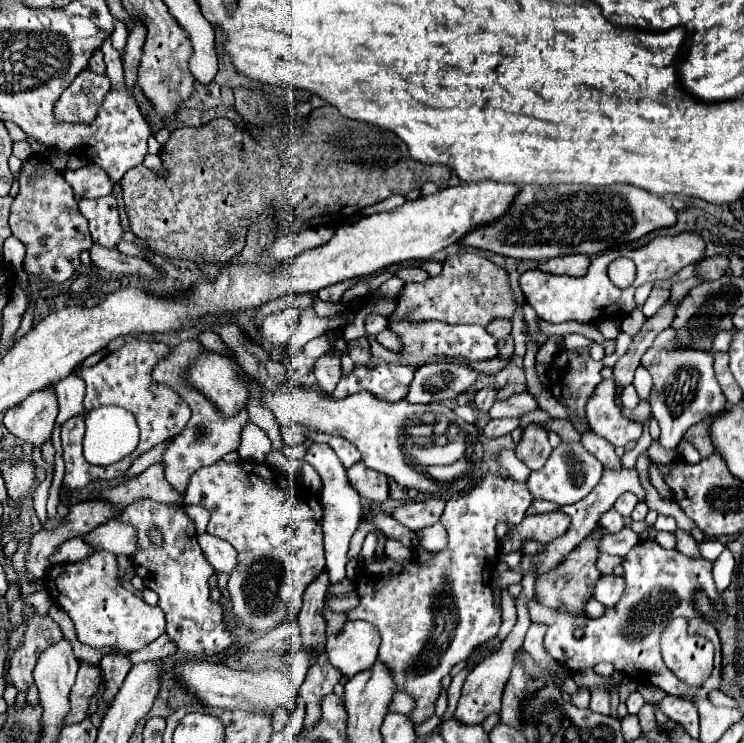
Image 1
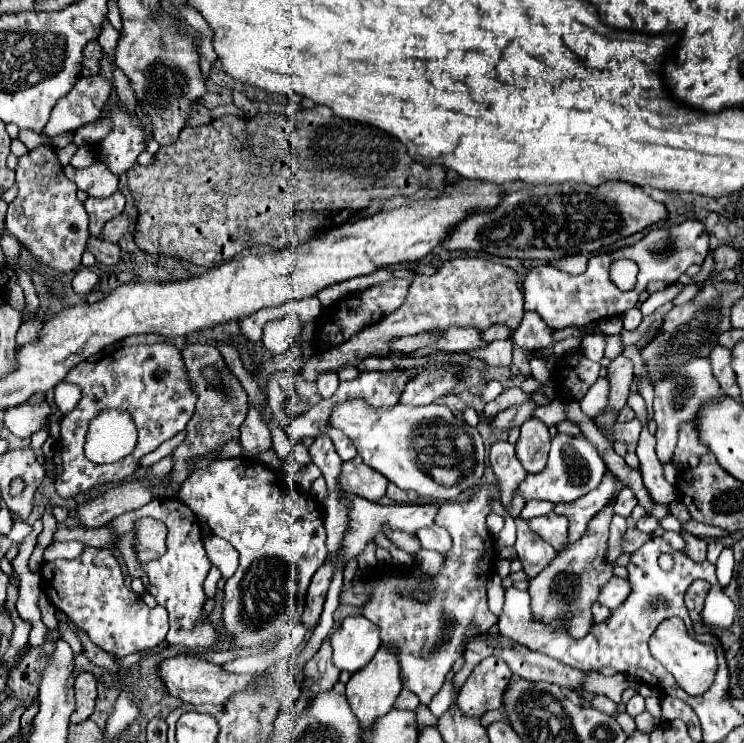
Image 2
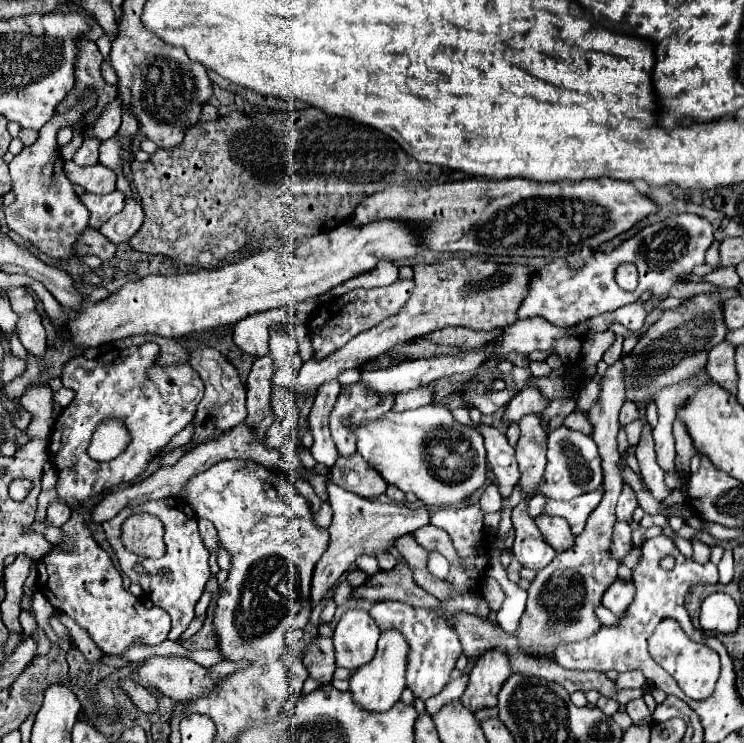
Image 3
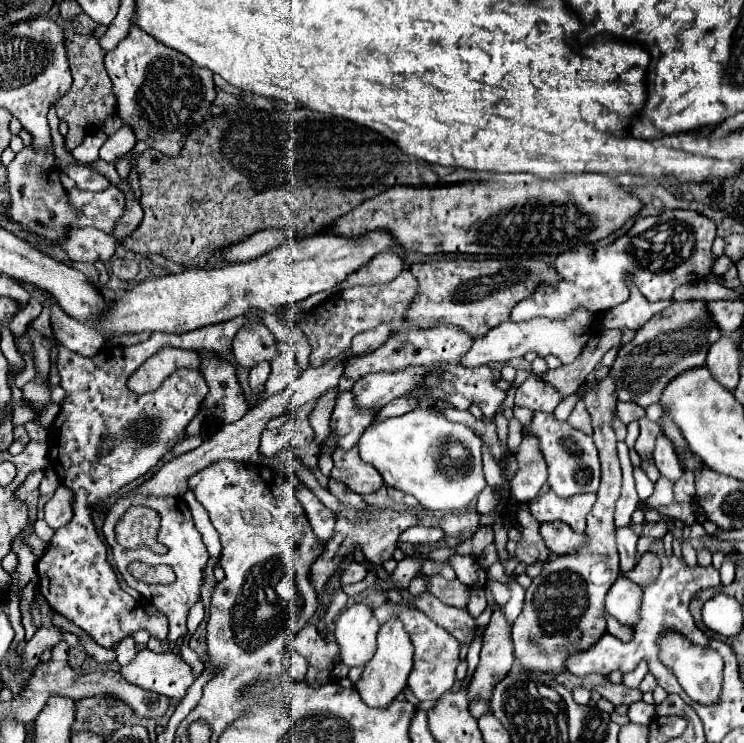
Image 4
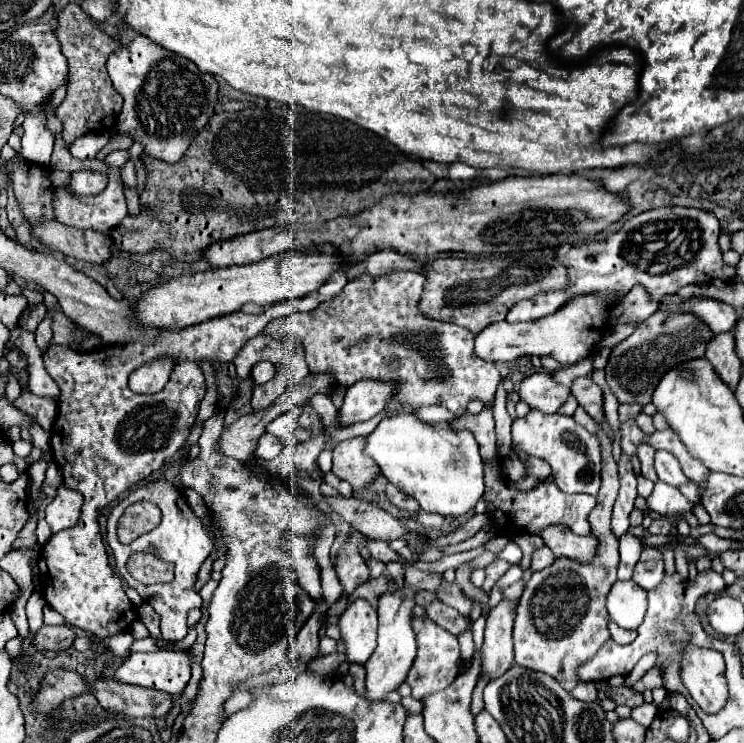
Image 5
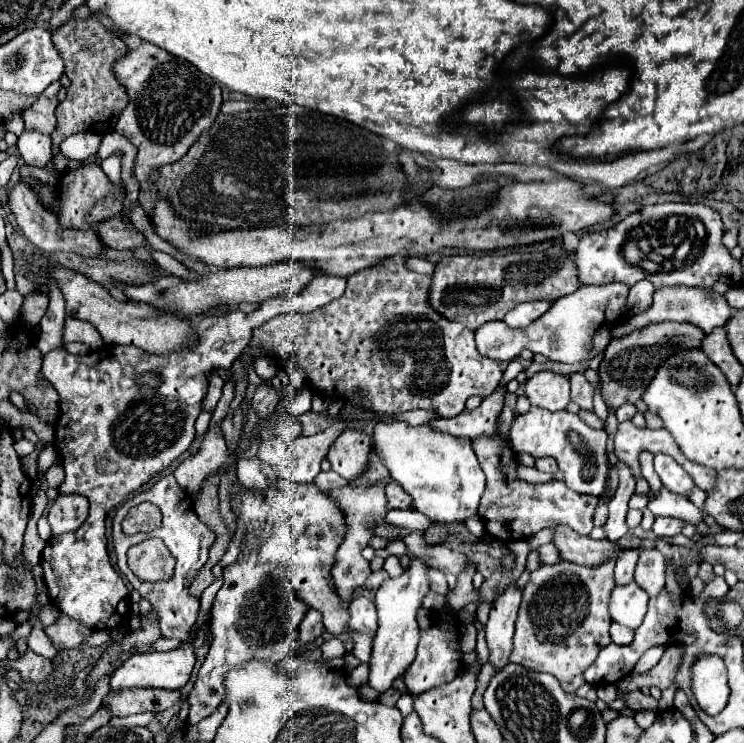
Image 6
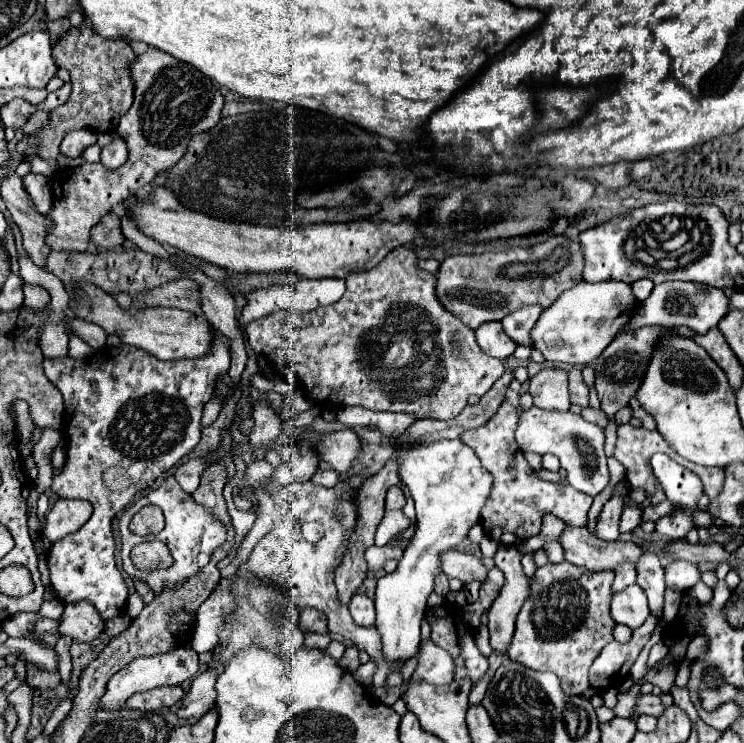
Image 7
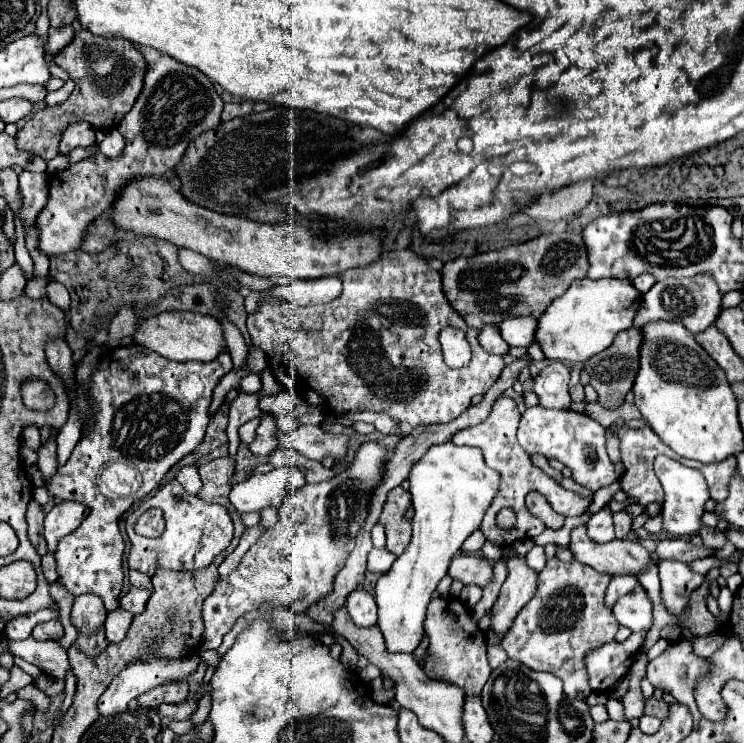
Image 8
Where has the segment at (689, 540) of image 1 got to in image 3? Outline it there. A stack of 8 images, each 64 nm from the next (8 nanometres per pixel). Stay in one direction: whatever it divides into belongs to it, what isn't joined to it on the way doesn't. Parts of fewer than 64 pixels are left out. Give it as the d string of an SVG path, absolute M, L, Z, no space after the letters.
M692 540L692 546L694 546L694 560L696 562L700 562L700 564L704 564L704 562L708 562L710 560L710 546L706 546L704 542L700 542L700 540Z

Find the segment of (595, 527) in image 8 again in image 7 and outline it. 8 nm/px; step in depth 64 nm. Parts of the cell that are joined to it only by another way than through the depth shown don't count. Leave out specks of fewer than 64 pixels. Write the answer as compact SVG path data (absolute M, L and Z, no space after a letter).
M622 482L620 492L604 504L602 512L600 512L598 518L596 518L594 536L596 536L598 540L606 540L606 542L618 540L618 536L620 536L620 532L618 532L618 520L620 520L622 506L624 506L622 496L626 496L626 494L628 494L628 486Z

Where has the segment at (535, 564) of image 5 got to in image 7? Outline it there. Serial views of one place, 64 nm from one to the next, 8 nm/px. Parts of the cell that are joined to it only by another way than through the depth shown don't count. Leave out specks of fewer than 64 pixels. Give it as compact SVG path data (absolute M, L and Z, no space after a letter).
M546 542L544 550L548 552L548 560L550 562L564 562L564 548L560 546L560 542Z

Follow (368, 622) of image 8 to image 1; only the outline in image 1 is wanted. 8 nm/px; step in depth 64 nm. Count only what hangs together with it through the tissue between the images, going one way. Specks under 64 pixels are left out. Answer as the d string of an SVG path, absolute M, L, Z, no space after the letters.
M350 620L336 636L328 636L326 652L334 668L346 676L368 670L378 658L380 632L364 620Z

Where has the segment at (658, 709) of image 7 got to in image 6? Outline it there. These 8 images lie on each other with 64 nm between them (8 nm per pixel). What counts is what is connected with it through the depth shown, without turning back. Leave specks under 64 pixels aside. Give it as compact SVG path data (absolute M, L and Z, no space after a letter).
M640 690L636 692L630 692L624 696L628 708L632 708L634 712L642 712L642 710L650 710L650 712L658 712L658 700L652 698L650 694L642 694Z

